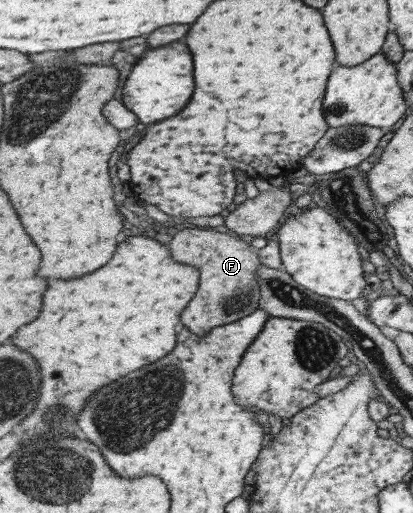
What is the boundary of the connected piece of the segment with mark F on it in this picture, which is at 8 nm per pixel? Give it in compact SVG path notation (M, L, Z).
M178 228L168 245L171 258L177 263L192 265L199 272L198 290L192 296L188 308L184 308L184 326L198 334L207 332L221 324L228 324L248 316L260 306L257 270L260 264L257 249L241 237L220 233L212 228Z

